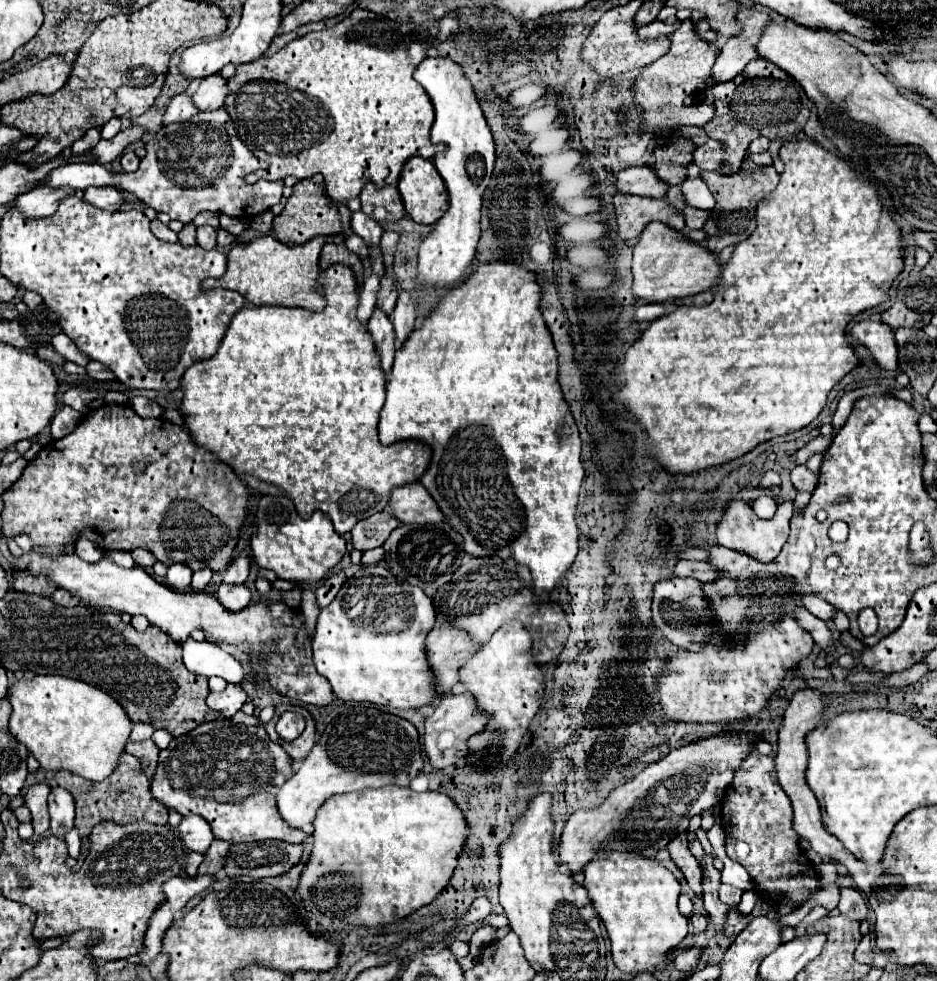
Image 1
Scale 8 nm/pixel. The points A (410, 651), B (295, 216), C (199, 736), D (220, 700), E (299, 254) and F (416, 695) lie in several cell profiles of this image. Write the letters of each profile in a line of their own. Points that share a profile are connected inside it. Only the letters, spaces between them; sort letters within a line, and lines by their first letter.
A F
B
C
D
E

